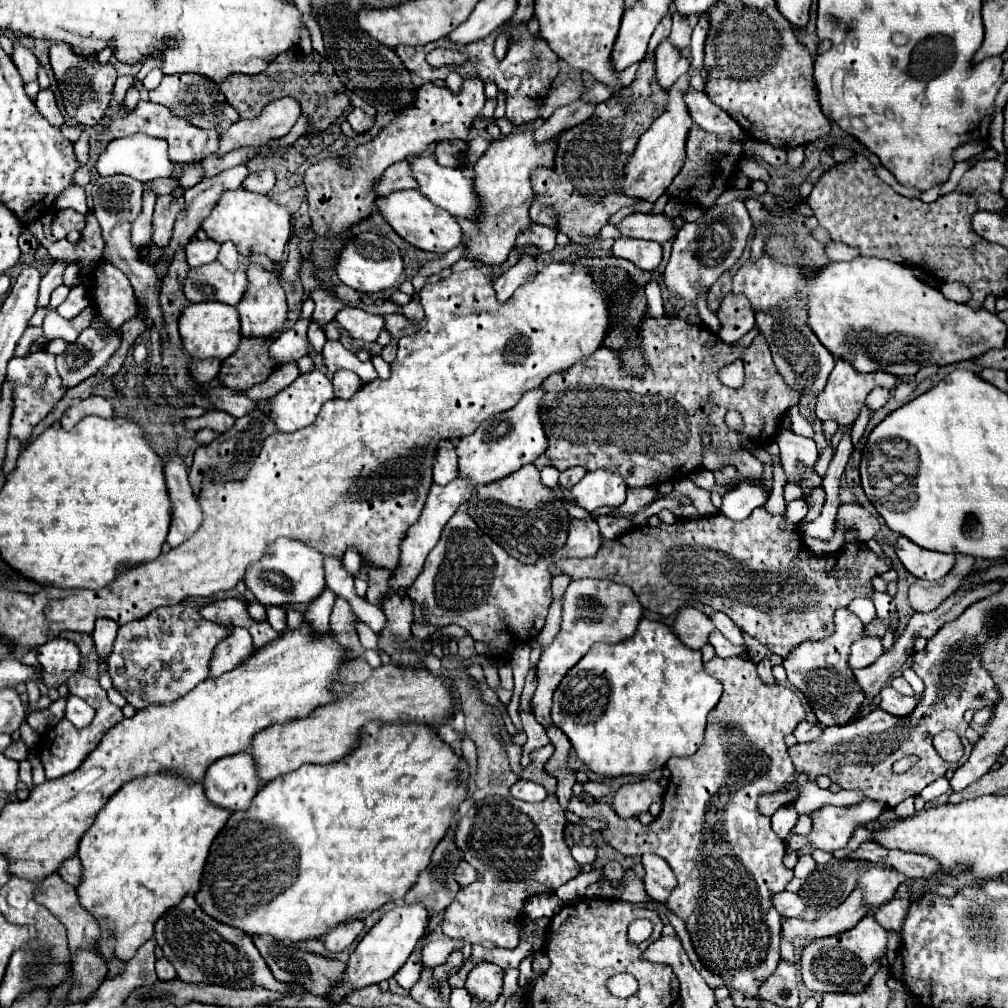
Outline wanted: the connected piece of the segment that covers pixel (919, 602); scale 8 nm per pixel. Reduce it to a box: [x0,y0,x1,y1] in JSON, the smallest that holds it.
[909,555,975,611]

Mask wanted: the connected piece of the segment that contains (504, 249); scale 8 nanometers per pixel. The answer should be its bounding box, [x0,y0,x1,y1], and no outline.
[465,125,557,263]

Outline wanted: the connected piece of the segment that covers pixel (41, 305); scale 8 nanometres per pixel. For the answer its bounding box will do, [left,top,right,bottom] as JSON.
[37,261,65,309]

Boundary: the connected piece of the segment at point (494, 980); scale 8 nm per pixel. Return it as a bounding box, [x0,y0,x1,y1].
[467,961,503,1003]

